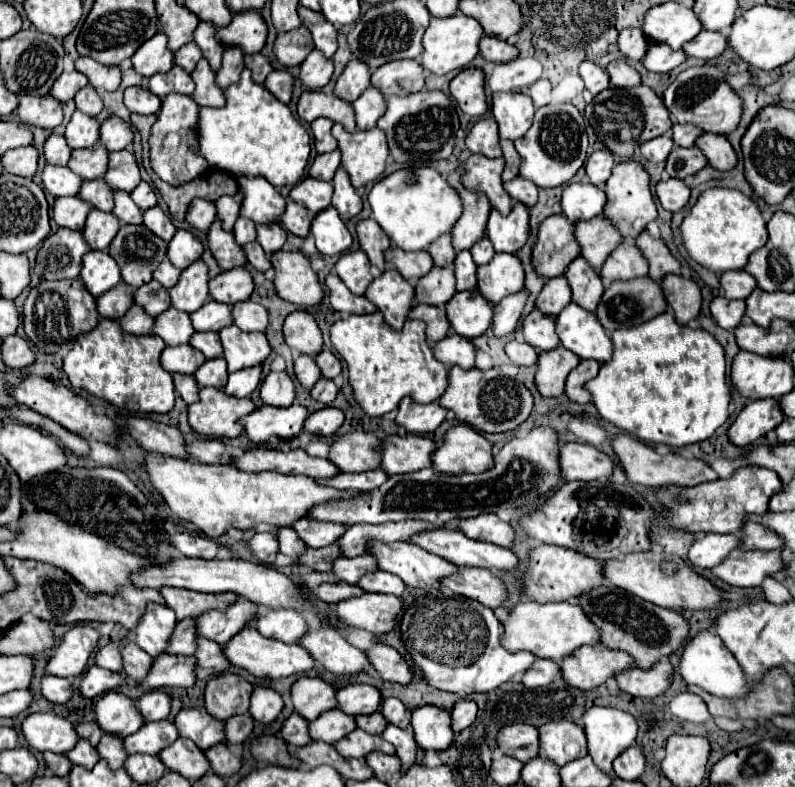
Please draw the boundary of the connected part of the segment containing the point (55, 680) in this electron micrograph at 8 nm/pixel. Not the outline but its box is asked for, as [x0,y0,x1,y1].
[40,674,72,704]

